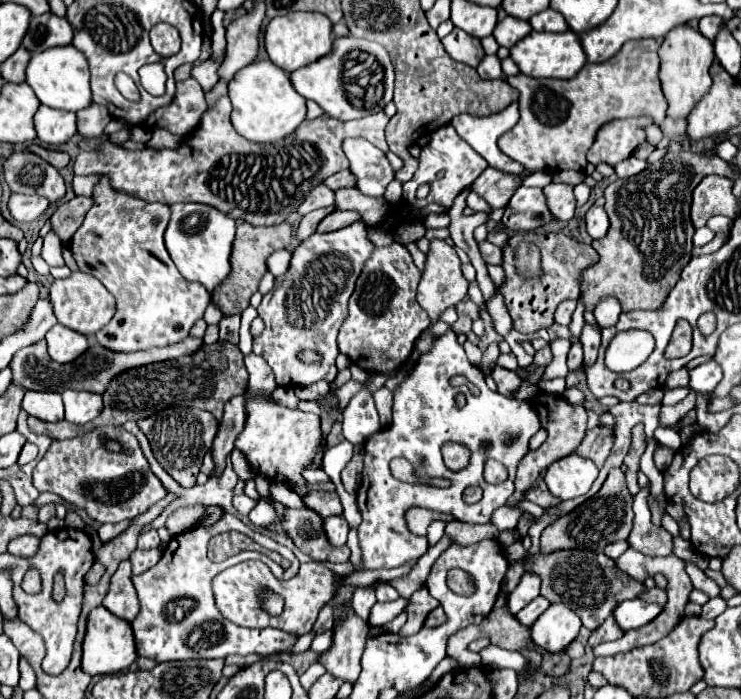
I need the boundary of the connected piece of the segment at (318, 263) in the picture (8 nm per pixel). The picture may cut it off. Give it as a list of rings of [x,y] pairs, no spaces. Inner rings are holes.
[[[357,220],[353,226],[341,228],[337,232],[327,232],[327,234],[315,232],[313,236],[303,240],[293,250],[289,270],[283,276],[279,276],[275,280],[275,288],[267,296],[263,296],[263,302],[259,304],[257,312],[265,322],[265,330],[259,338],[253,340],[253,352],[267,360],[279,386],[309,386],[309,384],[315,384],[319,380],[333,382],[333,378],[337,374],[335,358],[339,354],[337,334],[347,318],[347,302],[349,302],[349,296],[353,294],[355,280],[361,274],[363,264],[371,258],[371,254],[375,250],[375,244],[369,240],[369,230],[371,228],[365,226],[365,220]],[[303,348],[315,348],[317,352],[321,352],[323,360],[319,364],[313,364],[313,366],[299,364],[295,354]]]

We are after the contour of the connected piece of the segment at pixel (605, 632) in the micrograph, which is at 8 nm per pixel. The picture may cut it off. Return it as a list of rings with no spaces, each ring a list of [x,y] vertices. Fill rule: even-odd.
[[[609,616],[609,618],[607,618],[607,620],[597,628],[597,630],[591,632],[587,644],[589,644],[589,646],[597,646],[597,644],[607,642],[607,640],[619,640],[621,636],[623,636],[621,628],[619,628],[617,622],[613,620],[613,616]]]

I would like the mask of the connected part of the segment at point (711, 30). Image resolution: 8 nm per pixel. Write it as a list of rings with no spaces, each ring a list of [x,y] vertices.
[[[705,16],[705,18],[699,20],[699,32],[701,32],[705,38],[715,40],[721,24],[723,24],[723,18],[719,18],[719,16]]]

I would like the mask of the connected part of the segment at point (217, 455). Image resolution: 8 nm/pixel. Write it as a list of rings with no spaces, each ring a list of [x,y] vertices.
[[[247,392],[239,394],[235,398],[231,398],[225,404],[225,414],[219,426],[219,434],[213,442],[213,460],[217,464],[215,474],[221,474],[221,470],[225,468],[225,458],[231,454],[233,444],[237,440],[237,434],[245,428],[245,400],[247,400]]]

